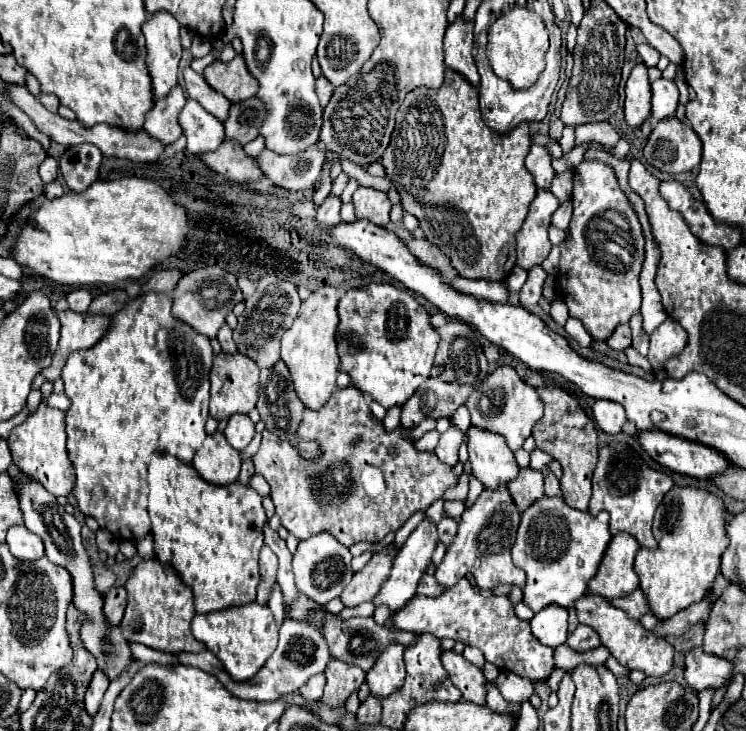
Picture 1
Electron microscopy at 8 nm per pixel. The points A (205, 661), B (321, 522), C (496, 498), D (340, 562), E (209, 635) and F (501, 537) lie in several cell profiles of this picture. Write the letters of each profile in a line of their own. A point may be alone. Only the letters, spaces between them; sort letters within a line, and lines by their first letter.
A
B
C F
D
E

